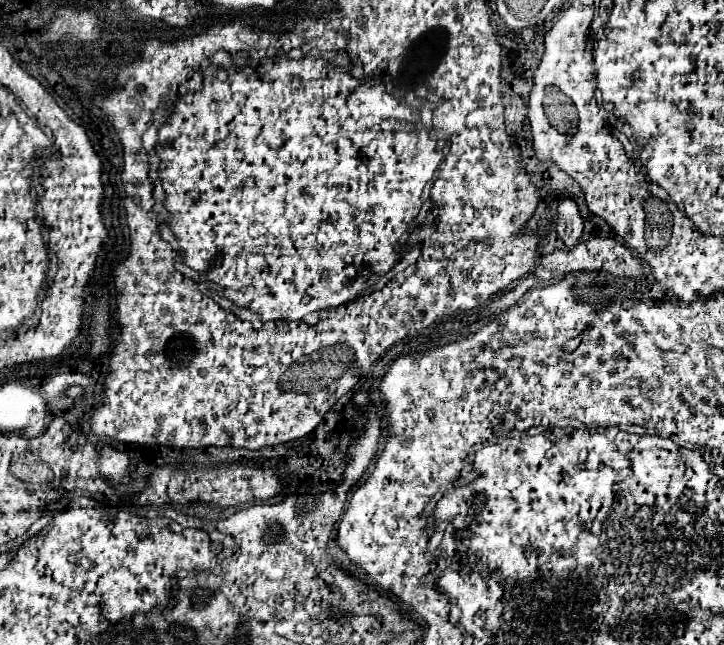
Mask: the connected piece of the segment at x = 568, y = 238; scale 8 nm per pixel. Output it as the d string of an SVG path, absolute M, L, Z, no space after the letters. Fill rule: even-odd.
M562 199L558 205L558 217L556 217L556 233L564 241L566 247L572 247L582 237L584 221L580 217L578 205L572 199Z

